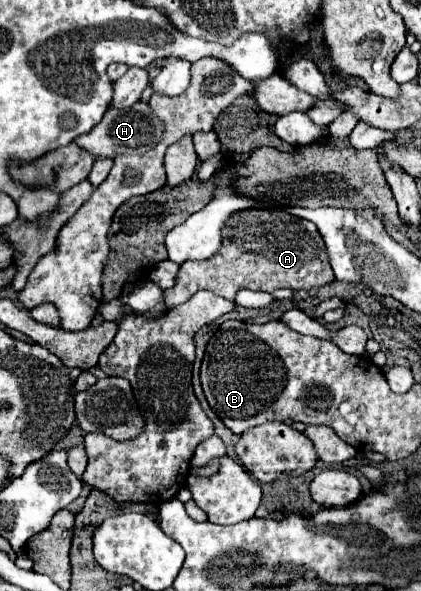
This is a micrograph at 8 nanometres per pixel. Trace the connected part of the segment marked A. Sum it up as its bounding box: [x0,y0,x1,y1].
[164,210,334,308]

